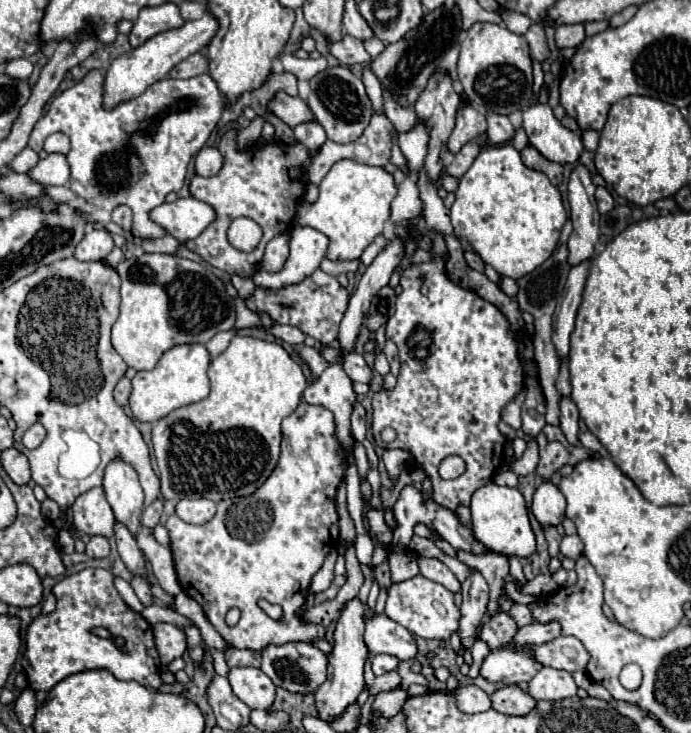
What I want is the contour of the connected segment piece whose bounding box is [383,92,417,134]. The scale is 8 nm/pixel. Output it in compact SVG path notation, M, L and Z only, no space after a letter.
M383 92L383 96L385 96L385 116L395 126L395 132L399 134L399 130L411 130L411 126L415 126L415 122L417 122L413 106L403 108L403 106L395 104L389 96L389 92Z

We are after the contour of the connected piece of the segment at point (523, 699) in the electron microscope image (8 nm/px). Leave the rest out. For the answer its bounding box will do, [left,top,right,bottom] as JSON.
[491,686,537,716]

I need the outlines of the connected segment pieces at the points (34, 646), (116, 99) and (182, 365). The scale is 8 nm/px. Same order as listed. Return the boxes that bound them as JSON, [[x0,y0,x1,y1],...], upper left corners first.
[[21,568,161,692],[103,12,219,110],[129,344,211,422]]

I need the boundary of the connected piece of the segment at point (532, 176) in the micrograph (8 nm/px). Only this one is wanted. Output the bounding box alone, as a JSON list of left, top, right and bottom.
[451,144,567,280]

